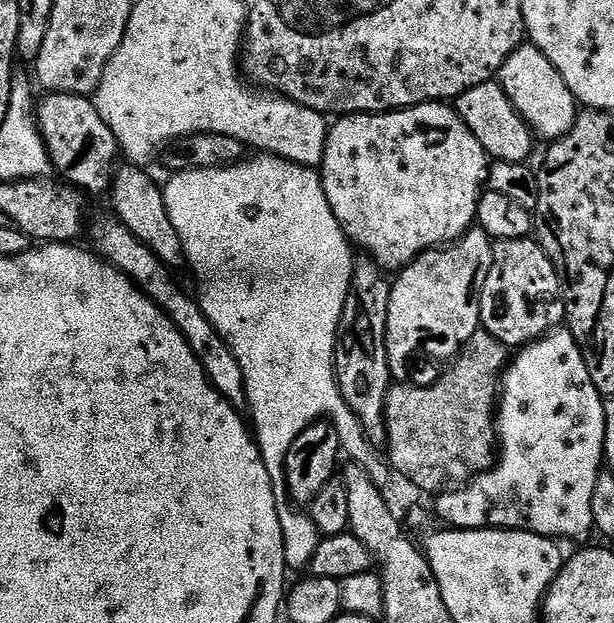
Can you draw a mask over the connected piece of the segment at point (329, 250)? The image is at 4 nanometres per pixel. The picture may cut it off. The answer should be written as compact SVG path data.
M255 154L250 158L240 160L237 164L230 164L228 168L194 168L188 172L176 172L170 179L171 181L168 184L162 185L165 210L169 210L169 219L177 230L177 238L181 238L181 246L187 255L186 267L191 268L196 282L199 283L199 292L197 291L199 309L205 314L205 318L209 318L209 322L215 327L217 334L221 334L221 338L229 346L233 358L237 358L237 362L241 366L241 374L245 378L247 408L249 413L251 412L249 420L253 425L255 443L259 445L259 453L265 462L265 470L269 470L269 478L273 482L273 490L275 491L277 518L281 522L281 534L285 542L285 562L292 573L299 572L302 568L303 571L310 569L311 559L313 554L317 554L317 546L321 537L310 515L291 499L285 478L285 458L289 458L289 446L297 437L311 424L326 421L337 430L342 455L350 463L360 464L369 474L369 478L373 478L377 487L386 489L391 476L393 477L393 469L390 463L385 462L384 457L382 460L375 453L378 452L376 445L369 442L369 438L365 434L365 426L361 426L361 418L357 418L357 414L353 410L349 410L349 402L345 402L345 398L339 389L339 380L335 377L335 343L339 337L341 314L351 289L351 279L355 273L357 256L354 254L356 255L356 253L353 251L351 241L343 232L341 222L337 222L337 218L329 206L329 198L325 198L323 177L316 169L306 168L303 164L294 164L288 160L283 160L280 156Z

